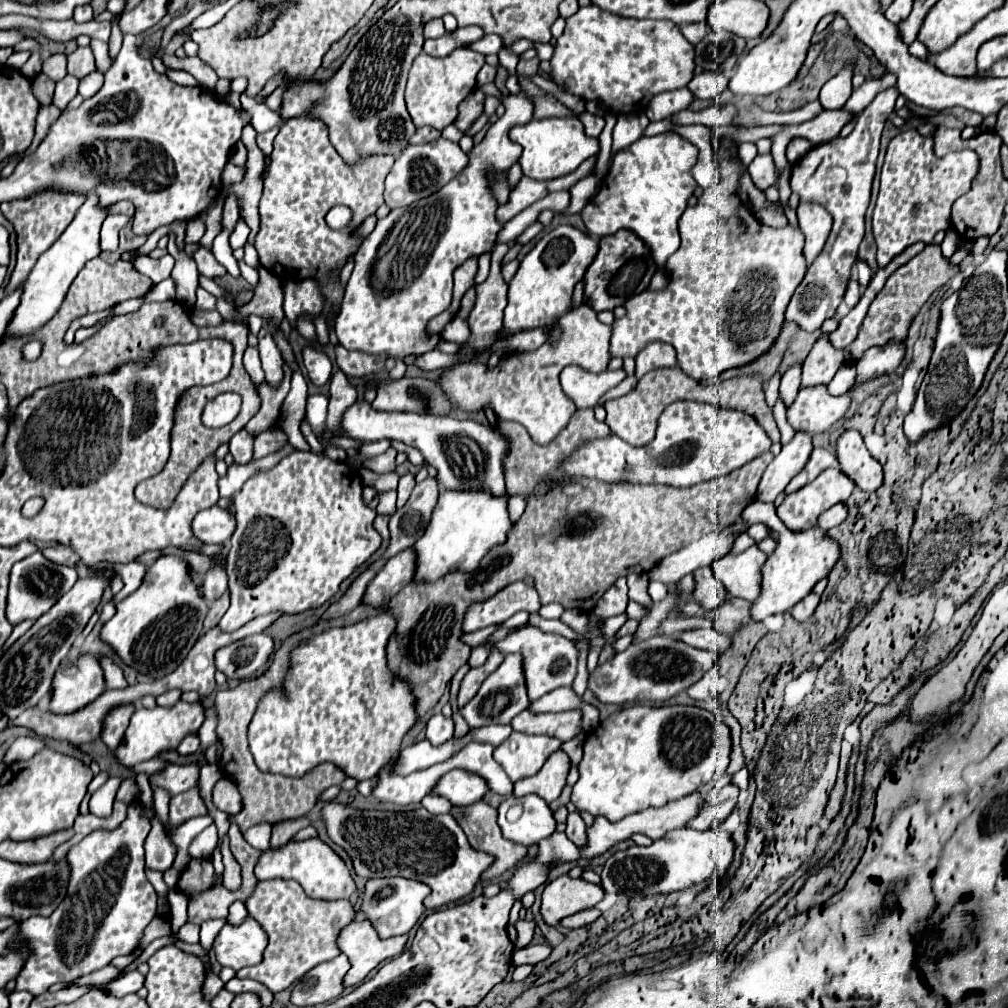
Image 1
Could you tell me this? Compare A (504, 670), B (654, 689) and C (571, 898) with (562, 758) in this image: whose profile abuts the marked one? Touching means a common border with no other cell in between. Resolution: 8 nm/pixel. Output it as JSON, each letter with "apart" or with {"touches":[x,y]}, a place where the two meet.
{"A":"apart","B":"apart","C":"apart"}

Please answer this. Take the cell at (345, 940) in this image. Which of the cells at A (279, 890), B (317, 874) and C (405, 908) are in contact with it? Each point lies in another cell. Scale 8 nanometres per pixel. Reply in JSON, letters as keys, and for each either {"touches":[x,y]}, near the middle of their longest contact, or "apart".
{"A":{"touches":[337,935]},"B":"apart","C":{"touches":[379,936]}}

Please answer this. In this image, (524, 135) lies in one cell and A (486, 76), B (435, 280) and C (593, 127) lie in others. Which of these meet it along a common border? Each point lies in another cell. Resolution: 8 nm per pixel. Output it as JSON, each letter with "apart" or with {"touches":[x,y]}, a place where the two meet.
{"A":"apart","B":{"touches":[514,141]},"C":{"touches":[584,129]}}

